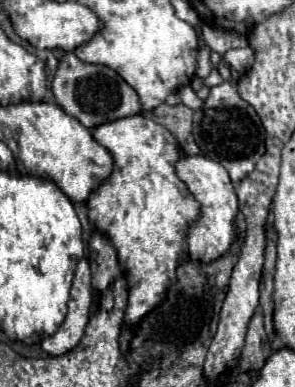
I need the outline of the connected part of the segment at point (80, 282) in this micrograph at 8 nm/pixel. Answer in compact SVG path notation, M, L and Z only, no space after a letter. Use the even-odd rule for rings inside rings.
M81 259L75 269L75 279L71 287L69 299L69 313L57 333L45 337L41 341L41 349L49 355L65 355L73 347L77 347L79 339L83 337L85 325L89 321L93 295L91 295L91 271L87 259Z

